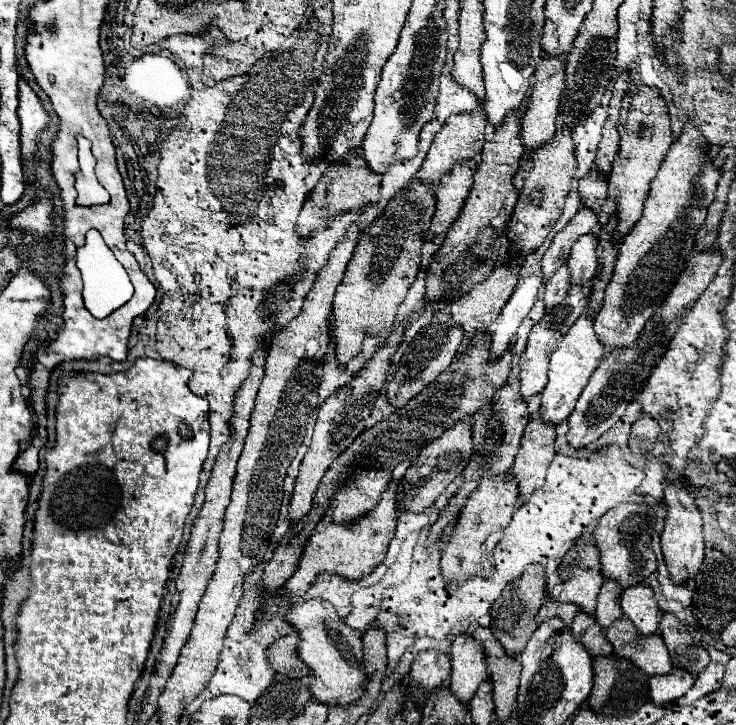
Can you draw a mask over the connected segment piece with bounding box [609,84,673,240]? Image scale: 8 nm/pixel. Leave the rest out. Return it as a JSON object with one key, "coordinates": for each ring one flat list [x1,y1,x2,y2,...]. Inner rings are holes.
{"coordinates":[[639,84,633,88,633,92,627,92,621,102,617,130,621,134,621,150,615,156,613,170,609,176,609,196,617,198,619,226,615,230,615,240,621,240,639,220,643,202,647,200,649,182,657,176,667,150,673,144,673,122,669,116,669,102,663,98,661,90]]}

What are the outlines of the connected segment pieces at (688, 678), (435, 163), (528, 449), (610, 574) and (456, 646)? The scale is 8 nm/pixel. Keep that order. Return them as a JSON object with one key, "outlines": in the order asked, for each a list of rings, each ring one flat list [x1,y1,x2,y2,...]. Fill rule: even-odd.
{"outlines":[[[673,668,667,676,651,676,649,688,651,688,651,700,655,704,665,704,671,700,681,698,691,686,695,678,689,672,683,672,681,668]],[[479,104,475,108,475,112,467,112,467,114,455,114,455,116,449,116,447,118,447,124,443,124,443,128,437,132,429,152,427,152,427,158,421,166,421,170,417,172,419,180,423,180,423,184,437,184,441,180,443,174,447,174,455,162,465,162,465,160,471,160,475,158,481,148,483,148,483,142,485,142,485,126,487,126,487,114,485,114,485,108,483,104]],[[535,412,523,432,521,448,511,468,511,474,519,482,521,500,527,500,537,488,541,488,541,484,545,484,547,466,553,456,555,428,551,428,551,424,543,424,543,420,539,420,539,412]],[[623,502,611,508,599,520,599,526,593,532,599,552,601,552,603,576,617,580,623,588,629,588,633,584,643,582,649,574,653,574,657,570,657,558,651,550,653,528,655,528,655,512,651,512,651,506,647,504]],[[463,632,453,640,451,646,451,690,461,702,469,702,477,686,487,680,487,664,485,664,485,652,483,646,479,646,477,640,473,640,471,634]]]}

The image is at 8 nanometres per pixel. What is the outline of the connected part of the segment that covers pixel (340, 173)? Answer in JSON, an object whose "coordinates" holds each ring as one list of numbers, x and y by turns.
{"coordinates":[[355,148,355,152,351,152,351,156,343,160,343,164,331,164,321,176,321,180,317,182,315,190,311,192,299,216,299,222,297,222,299,234,311,234,311,230,323,228,337,214,343,214,349,210,359,212,367,202,377,202,381,198,379,190,381,190,381,176,375,176,375,172,367,168,361,148]]}

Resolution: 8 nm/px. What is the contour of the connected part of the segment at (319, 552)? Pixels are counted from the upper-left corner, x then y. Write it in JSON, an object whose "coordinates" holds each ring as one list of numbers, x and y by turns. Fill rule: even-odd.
{"coordinates":[[391,480,387,490,383,490,379,504,371,512,361,516,361,520,355,520,351,526,331,522,319,528,317,532,313,532,303,548,303,556,297,564,295,574,285,582,287,588,285,598,291,598,293,594,305,596,307,588,311,586,311,580,315,580,319,572,339,572,349,580,361,580,363,576,367,576,379,564,379,560,385,558,387,546,393,540,395,524,399,516,395,508,395,494,397,494,397,480]]}

